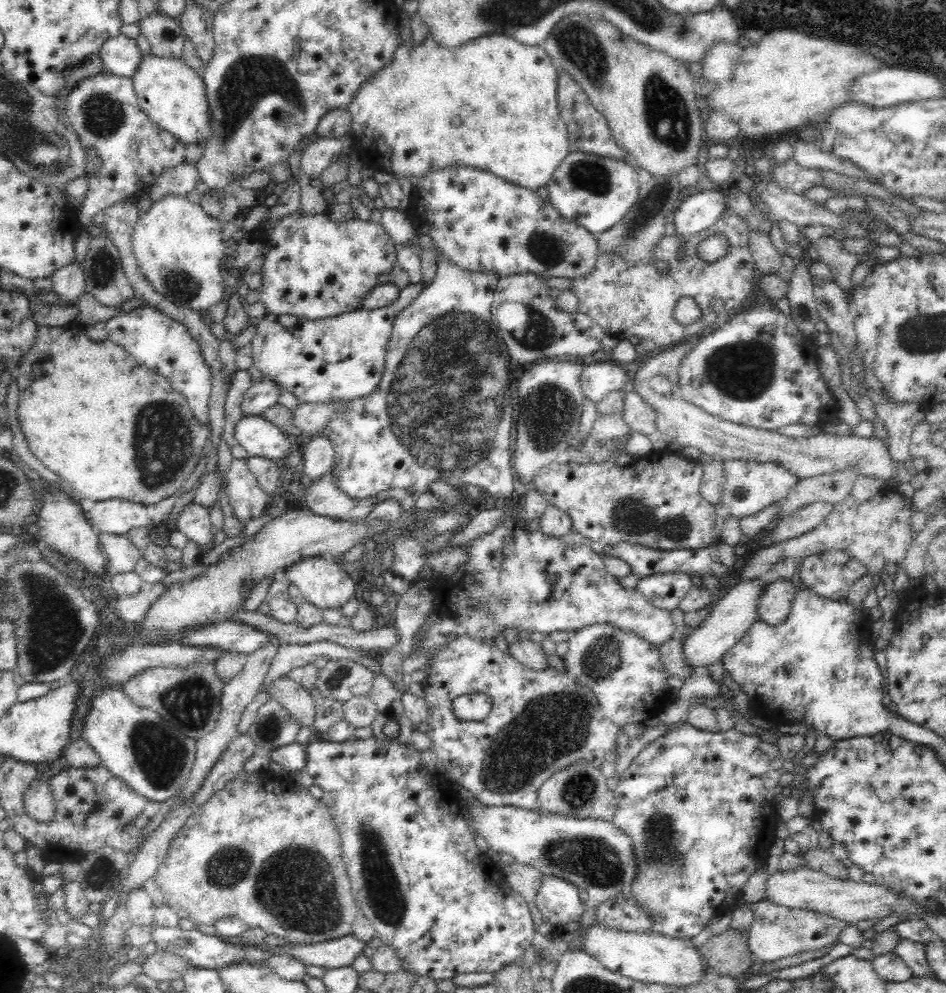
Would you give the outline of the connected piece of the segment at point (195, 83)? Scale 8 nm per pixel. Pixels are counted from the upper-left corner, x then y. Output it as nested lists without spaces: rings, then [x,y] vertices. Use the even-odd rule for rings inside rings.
[[[150,53],[142,55],[131,77],[140,108],[154,124],[167,130],[184,145],[200,145],[200,142],[210,138],[210,109],[202,77],[192,71],[181,58],[159,57]]]

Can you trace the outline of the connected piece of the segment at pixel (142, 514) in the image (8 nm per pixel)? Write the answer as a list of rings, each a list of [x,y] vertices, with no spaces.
[[[110,499],[96,503],[87,513],[94,530],[114,535],[127,534],[132,528],[153,526],[146,506],[129,500]]]

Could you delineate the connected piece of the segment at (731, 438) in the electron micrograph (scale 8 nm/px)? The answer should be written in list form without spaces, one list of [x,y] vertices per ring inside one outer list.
[[[648,382],[634,385],[634,391],[656,411],[657,430],[651,441],[652,452],[664,451],[677,446],[680,448],[696,447],[701,452],[713,455],[723,461],[741,460],[756,463],[770,461],[784,467],[789,474],[796,476],[798,480],[839,472],[848,466],[856,466],[860,470],[860,475],[868,477],[886,480],[894,477],[889,450],[886,449],[882,440],[874,436],[860,438],[856,435],[838,436],[818,433],[808,438],[792,438],[784,436],[778,431],[734,424],[709,415],[681,396],[654,391]]]

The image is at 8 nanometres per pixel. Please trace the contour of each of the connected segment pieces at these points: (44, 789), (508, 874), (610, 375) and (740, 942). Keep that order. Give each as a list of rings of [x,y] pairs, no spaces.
[[[34,777],[30,788],[24,792],[24,809],[40,823],[48,823],[54,818],[56,801],[48,784]]]
[[[512,862],[510,865],[507,864],[502,871],[506,884],[525,898],[530,913],[532,913],[534,927],[538,931],[542,916],[535,904],[535,900],[538,889],[542,886],[543,874],[534,867],[518,862]]]
[[[612,362],[584,363],[578,378],[582,396],[594,404],[600,402],[609,392],[619,391],[626,382],[627,374],[621,365]]]
[[[729,929],[713,936],[697,949],[704,961],[704,974],[738,977],[752,966],[753,958],[746,936]]]

